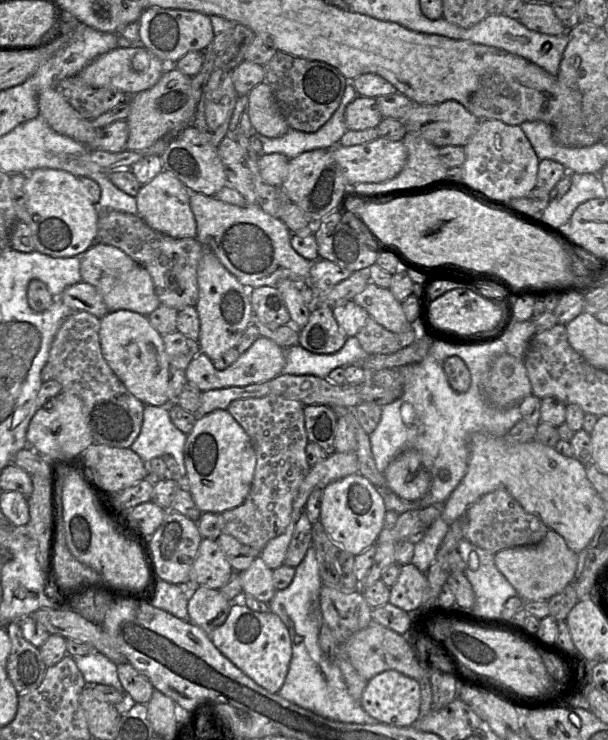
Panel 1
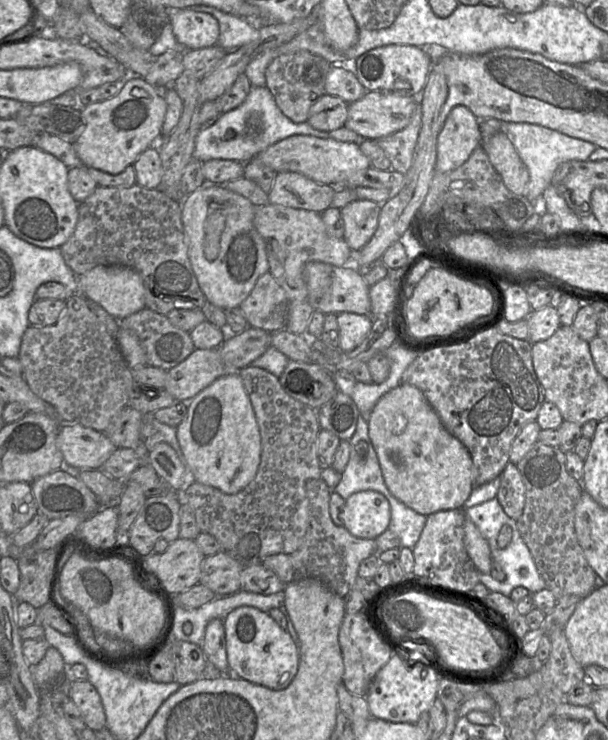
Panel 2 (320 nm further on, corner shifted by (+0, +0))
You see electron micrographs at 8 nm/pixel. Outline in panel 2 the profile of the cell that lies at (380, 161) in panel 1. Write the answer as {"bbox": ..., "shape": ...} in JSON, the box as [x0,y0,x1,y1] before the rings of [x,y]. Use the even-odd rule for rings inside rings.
{"bbox":[256,135,370,187],"shape":[[[292,135],[259,152],[256,157],[274,172],[298,172],[321,184],[341,187],[358,171],[370,167],[367,157],[355,142],[342,142],[332,138],[311,135]]]}

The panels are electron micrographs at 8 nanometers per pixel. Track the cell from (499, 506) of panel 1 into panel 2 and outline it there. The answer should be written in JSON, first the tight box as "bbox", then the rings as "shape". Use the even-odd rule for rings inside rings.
{"bbox":[497,462,525,521],"shape":[[[508,462],[501,473],[497,499],[504,512],[517,521],[525,504],[525,485],[516,464]]]}

